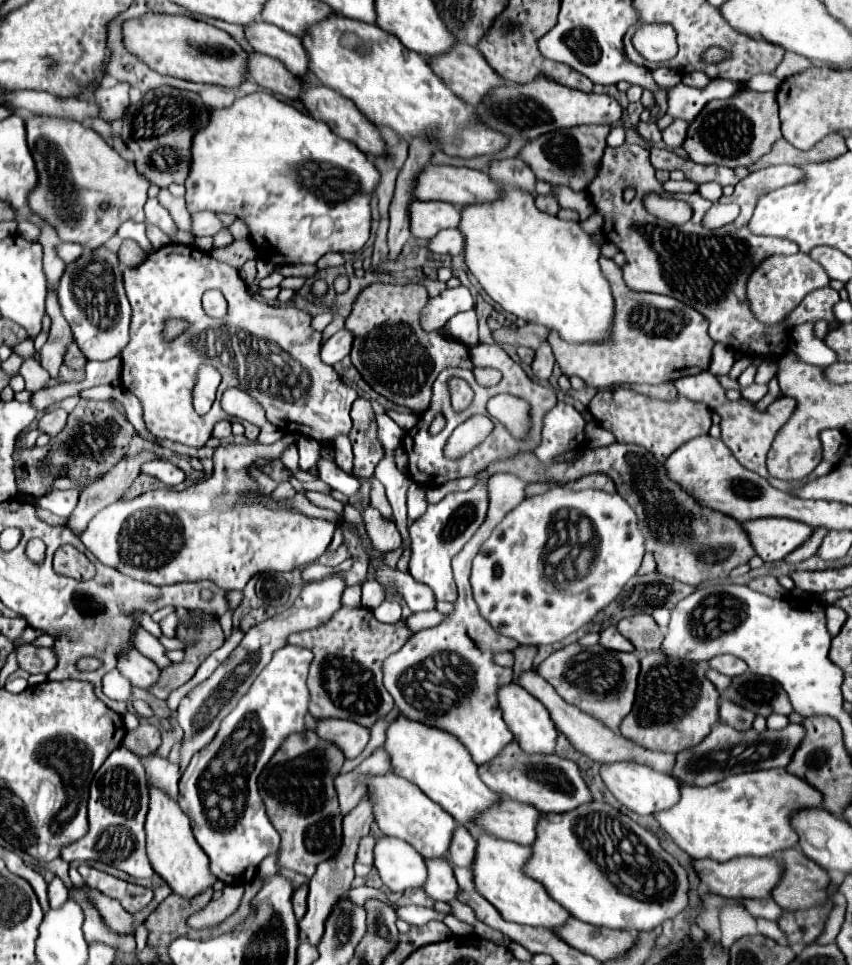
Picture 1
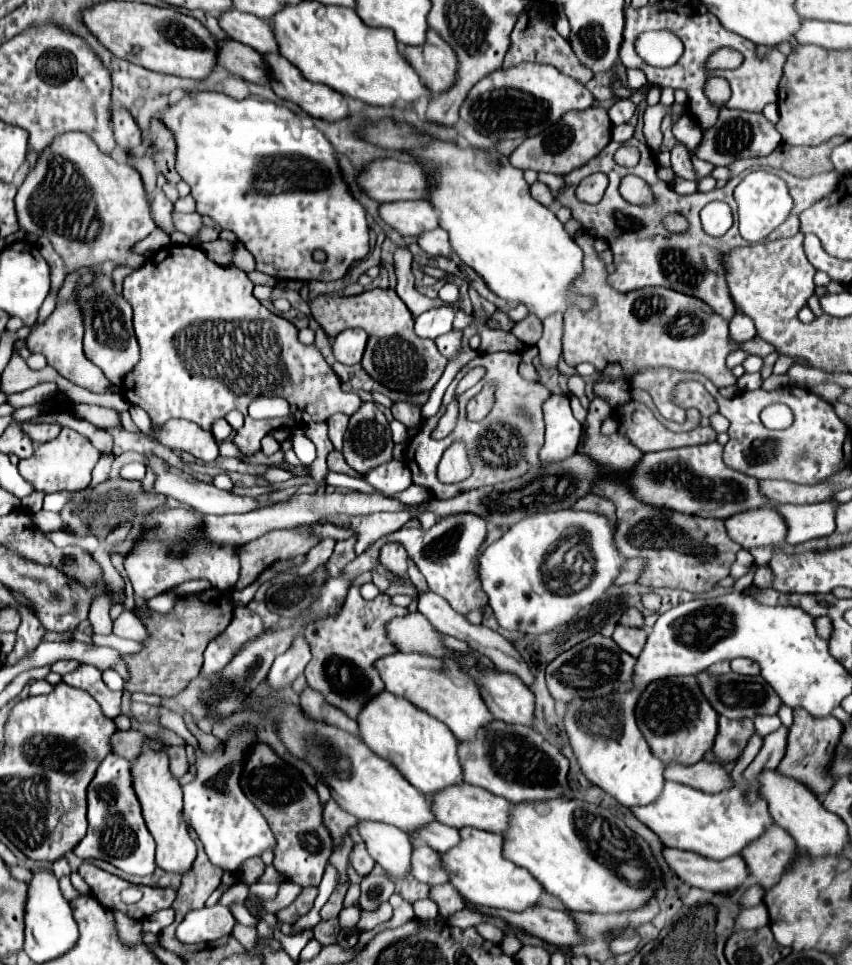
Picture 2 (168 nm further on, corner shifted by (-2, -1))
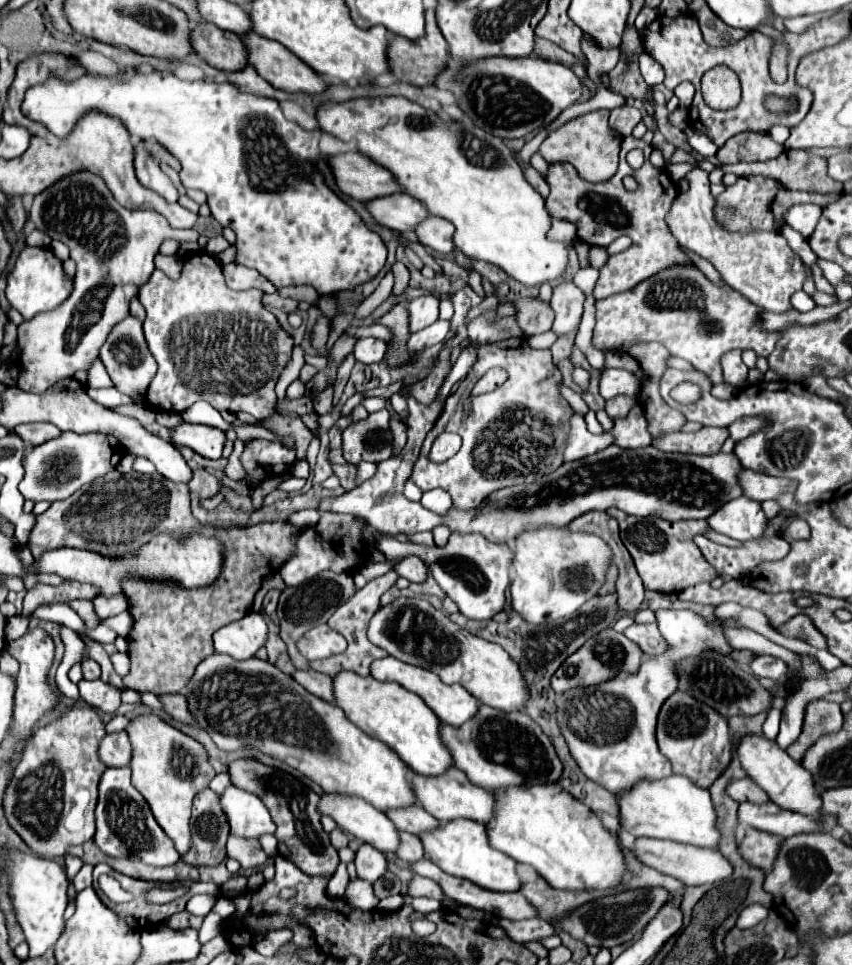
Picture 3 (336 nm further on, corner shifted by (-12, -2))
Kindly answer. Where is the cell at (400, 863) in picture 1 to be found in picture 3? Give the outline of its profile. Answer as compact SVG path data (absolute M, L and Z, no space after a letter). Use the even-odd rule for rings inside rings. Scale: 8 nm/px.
M323 793L319 811L331 815L347 833L363 839L381 853L397 853L399 829L395 823L363 799L349 799L343 795Z

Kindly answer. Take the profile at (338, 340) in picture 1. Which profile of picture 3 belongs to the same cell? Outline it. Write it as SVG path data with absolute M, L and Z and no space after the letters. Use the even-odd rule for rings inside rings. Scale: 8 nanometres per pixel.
M357 339L355 347L353 347L353 355L359 363L365 363L365 365L371 365L371 363L379 363L385 359L385 351L387 351L387 345L385 341L381 339Z

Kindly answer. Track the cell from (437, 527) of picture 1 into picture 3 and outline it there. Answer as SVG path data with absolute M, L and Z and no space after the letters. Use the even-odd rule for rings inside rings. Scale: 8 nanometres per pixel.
M451 533L445 547L399 541L391 535L381 535L377 545L389 561L407 555L421 557L439 587L457 603L459 611L469 619L491 619L505 605L505 589L509 585L509 569L513 559L513 551L505 543L491 543L477 533Z

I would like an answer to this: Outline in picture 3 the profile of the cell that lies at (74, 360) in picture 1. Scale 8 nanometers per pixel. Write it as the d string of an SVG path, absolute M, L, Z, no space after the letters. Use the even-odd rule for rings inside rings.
M75 171L73 175L67 175L65 179L59 179L53 183L53 187L41 191L35 195L33 205L27 209L27 219L33 223L35 229L47 233L51 239L57 239L65 243L71 251L71 259L77 263L77 273L73 279L73 291L61 307L35 315L29 321L23 321L19 325L19 351L21 359L19 365L23 369L23 375L17 381L17 387L27 393L43 393L59 379L73 377L77 371L89 371L91 363L99 355L99 347L103 345L107 333L115 323L125 319L129 315L129 299L137 295L137 289L149 279L153 273L153 257L159 251L159 245L163 239L187 239L189 231L177 231L173 229L165 217L157 215L157 211L149 209L127 209L121 207L115 199L109 187L105 187L105 181L101 175L91 171Z

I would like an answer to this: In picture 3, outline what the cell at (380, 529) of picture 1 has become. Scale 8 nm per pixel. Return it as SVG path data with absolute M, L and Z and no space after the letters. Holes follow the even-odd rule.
M405 557L395 565L399 577L405 577L411 583L423 583L427 579L427 567L419 557Z

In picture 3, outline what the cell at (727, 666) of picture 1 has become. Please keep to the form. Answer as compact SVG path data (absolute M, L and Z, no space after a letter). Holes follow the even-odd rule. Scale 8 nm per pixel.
M763 655L763 657L755 657L751 663L751 671L757 677L767 677L767 679L781 679L787 673L787 665L785 661L771 657L771 655Z

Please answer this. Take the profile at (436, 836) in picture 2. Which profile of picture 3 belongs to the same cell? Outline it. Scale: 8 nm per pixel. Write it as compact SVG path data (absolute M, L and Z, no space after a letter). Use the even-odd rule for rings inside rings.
M419 805L401 809L401 811L399 809L389 811L387 817L397 825L399 831L407 831L413 835L421 835L425 831L435 831L437 827L441 827L441 823Z

